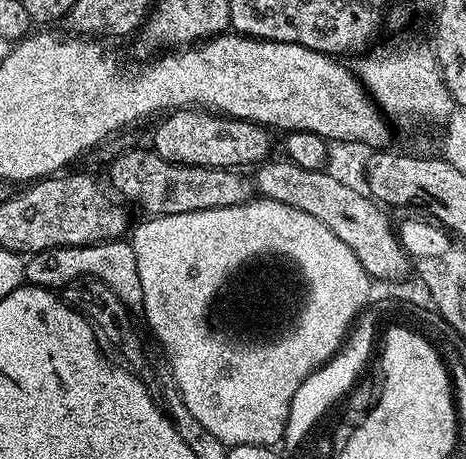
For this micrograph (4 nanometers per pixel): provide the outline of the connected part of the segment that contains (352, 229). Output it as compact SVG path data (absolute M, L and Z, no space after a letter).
M268 159L254 169L253 184L260 197L305 210L312 220L333 230L333 234L341 238L341 242L345 242L353 254L357 254L357 262L361 262L361 266L365 266L367 273L375 280L389 282L399 272L399 256L404 251L393 227L393 220L383 213L386 212L384 205L371 196L357 194L352 187L337 182L324 170L304 170L292 160L275 159Z

